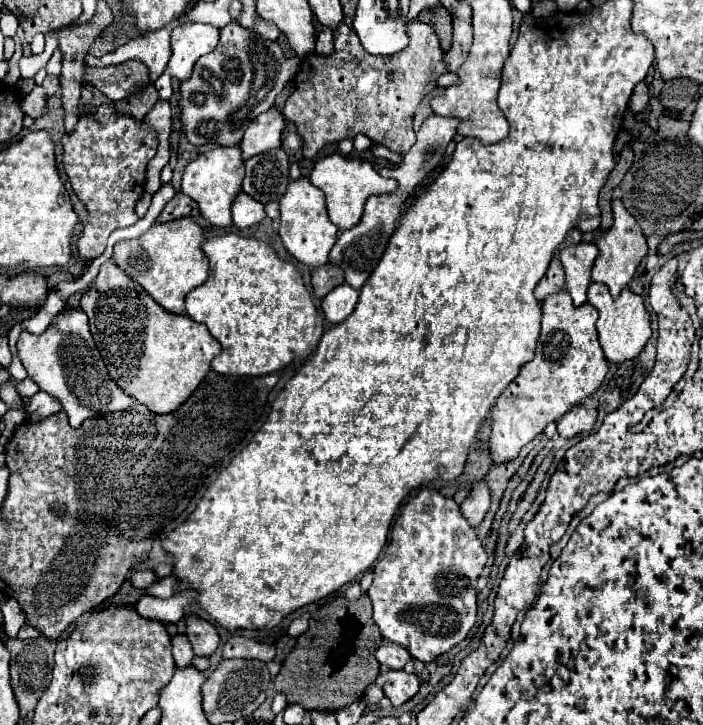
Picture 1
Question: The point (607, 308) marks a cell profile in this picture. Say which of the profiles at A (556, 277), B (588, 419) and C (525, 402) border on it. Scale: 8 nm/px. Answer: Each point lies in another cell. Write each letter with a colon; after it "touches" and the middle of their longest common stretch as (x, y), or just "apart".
A: apart
B: apart
C: touches (596, 331)

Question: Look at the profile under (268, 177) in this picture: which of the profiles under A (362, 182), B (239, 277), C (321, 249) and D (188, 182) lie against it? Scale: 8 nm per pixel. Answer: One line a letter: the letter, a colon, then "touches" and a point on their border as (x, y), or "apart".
A: apart
B: apart
C: touches (285, 190)
D: touches (243, 177)

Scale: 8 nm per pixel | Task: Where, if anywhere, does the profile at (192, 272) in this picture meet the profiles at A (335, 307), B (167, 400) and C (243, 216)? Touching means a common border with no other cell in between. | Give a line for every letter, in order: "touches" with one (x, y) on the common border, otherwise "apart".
A: apart
B: touches (144, 290)
C: apart

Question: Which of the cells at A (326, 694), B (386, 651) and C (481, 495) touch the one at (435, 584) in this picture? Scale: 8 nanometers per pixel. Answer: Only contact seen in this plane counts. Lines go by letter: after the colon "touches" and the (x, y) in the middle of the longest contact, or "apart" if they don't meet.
A: touches (373, 619)
B: touches (401, 646)
C: touches (465, 517)

